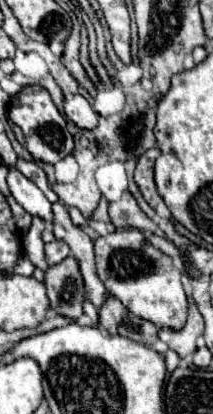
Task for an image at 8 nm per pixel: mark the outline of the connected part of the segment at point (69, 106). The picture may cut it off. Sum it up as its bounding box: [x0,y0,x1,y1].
[64,94,98,130]

